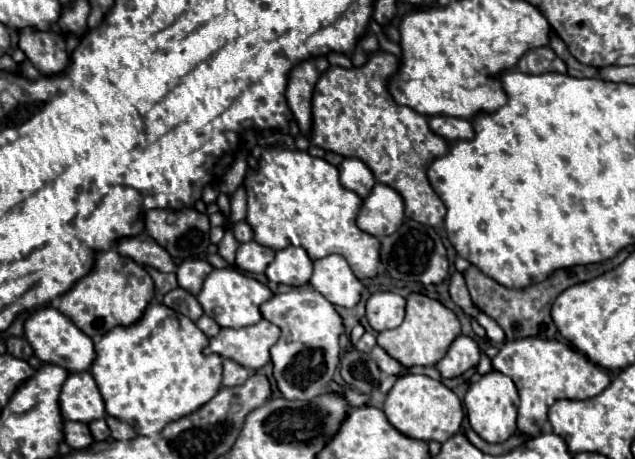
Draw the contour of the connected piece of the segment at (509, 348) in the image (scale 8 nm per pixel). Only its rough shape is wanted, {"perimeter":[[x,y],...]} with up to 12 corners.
{"perimeter":[[556,339],[506,341],[492,367],[516,383],[518,429],[556,399],[590,399],[604,369]]}

